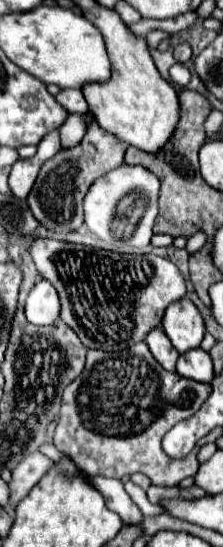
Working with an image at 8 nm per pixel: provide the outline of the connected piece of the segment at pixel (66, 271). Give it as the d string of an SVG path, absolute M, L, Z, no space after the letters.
M35 239L31 257L39 273L55 285L61 297L61 319L77 333L87 349L123 351L161 325L171 301L185 297L181 271L159 255L119 255L85 245Z

